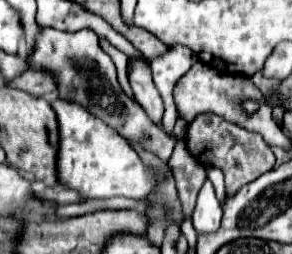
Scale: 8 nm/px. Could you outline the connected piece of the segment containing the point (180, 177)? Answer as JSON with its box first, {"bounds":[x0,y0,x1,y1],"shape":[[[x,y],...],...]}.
{"bounds":[167,140,207,216],"shape":[[[177,140],[177,148],[173,152],[173,158],[167,164],[173,170],[173,178],[175,178],[179,198],[181,198],[181,204],[183,204],[183,214],[191,216],[199,188],[203,186],[203,182],[207,178],[205,168],[197,162],[197,158],[193,158],[189,154],[183,140]]]}

